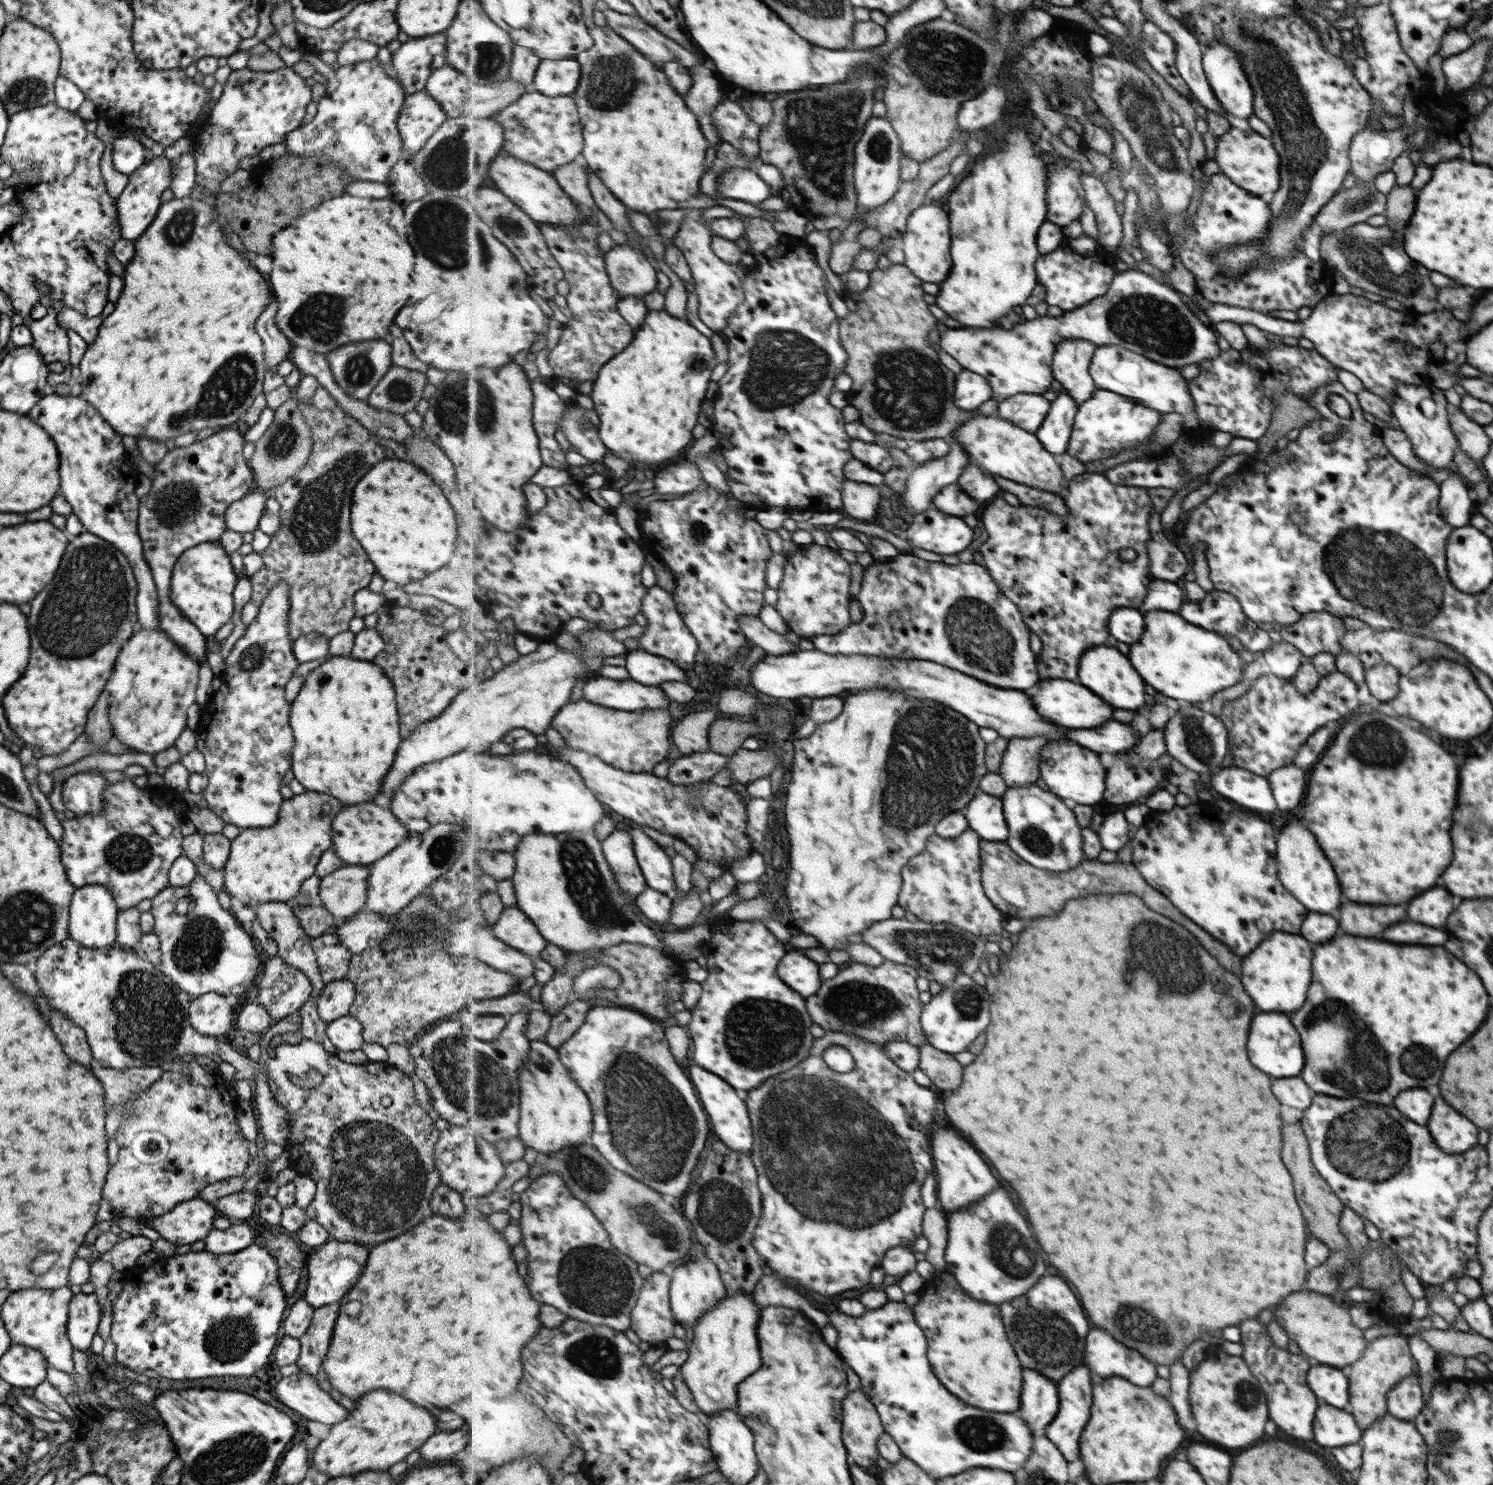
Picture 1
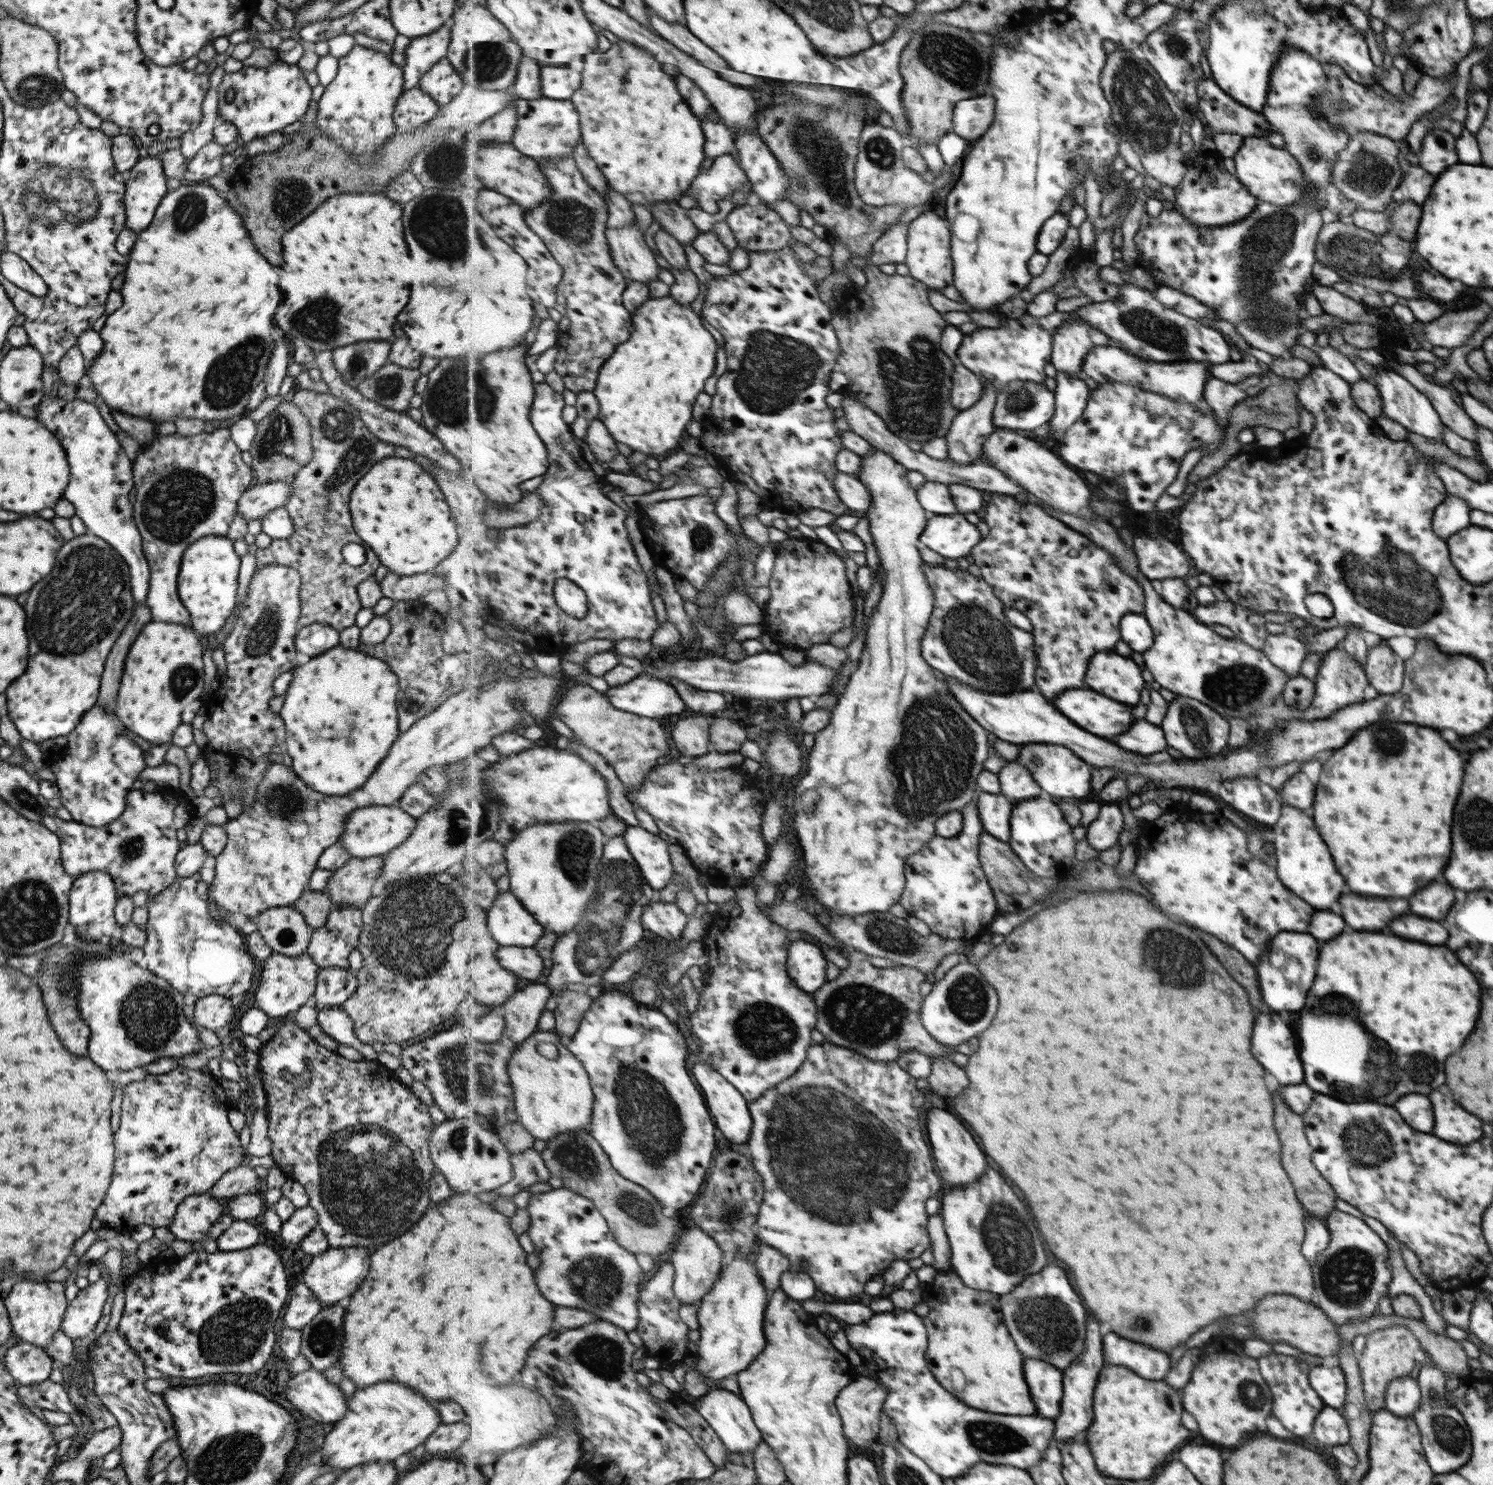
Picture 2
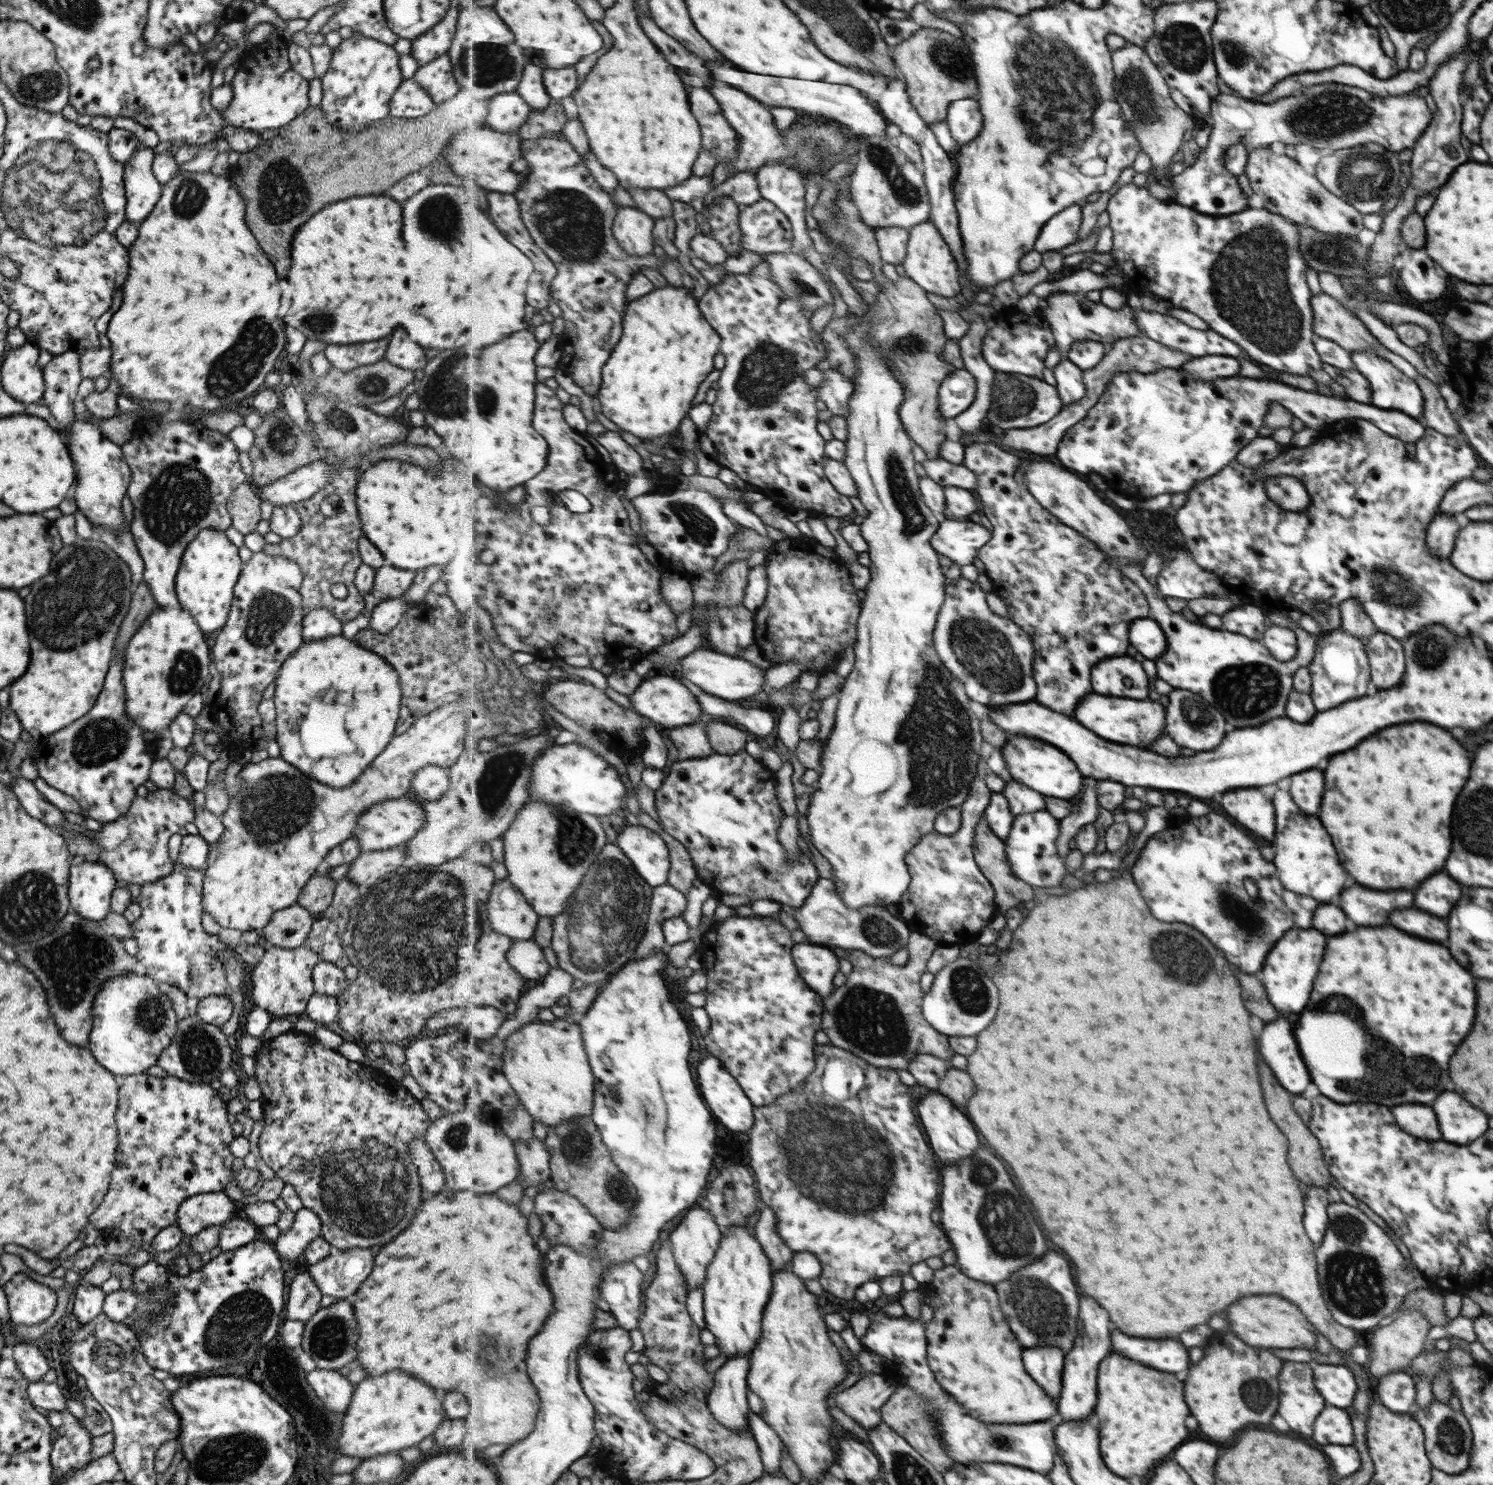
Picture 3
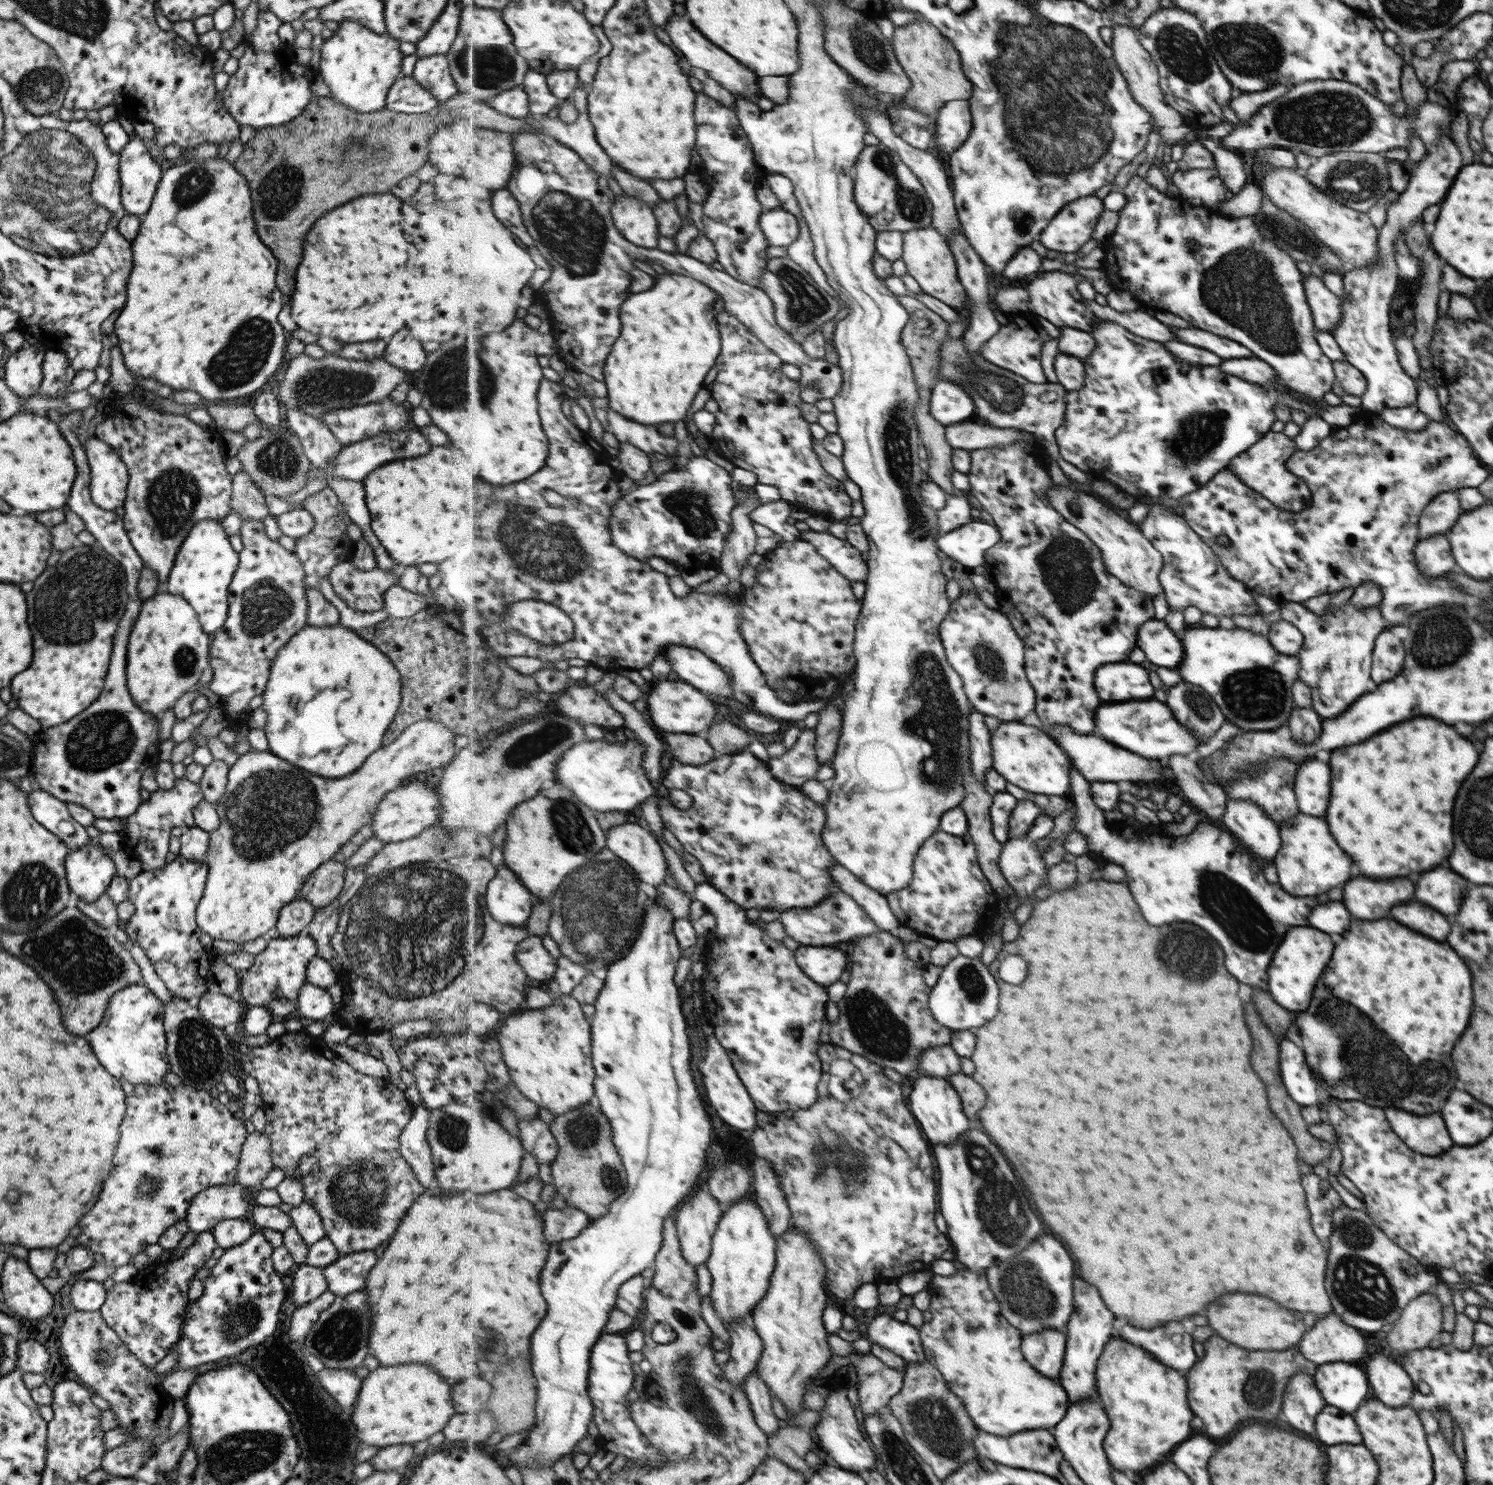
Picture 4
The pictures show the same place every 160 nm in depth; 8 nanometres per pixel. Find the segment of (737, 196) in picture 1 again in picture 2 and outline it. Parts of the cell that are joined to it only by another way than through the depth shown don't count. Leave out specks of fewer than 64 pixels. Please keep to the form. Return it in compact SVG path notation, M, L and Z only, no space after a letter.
M734 153L714 159L709 170L702 171L685 194L694 196L698 206L711 214L719 212L717 200L732 200L739 190L753 191L753 184Z

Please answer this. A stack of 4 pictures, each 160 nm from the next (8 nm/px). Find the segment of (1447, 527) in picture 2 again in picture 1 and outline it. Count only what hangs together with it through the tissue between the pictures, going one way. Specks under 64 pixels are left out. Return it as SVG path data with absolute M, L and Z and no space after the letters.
M1450 470L1447 478L1440 482L1439 490L1443 522L1450 524L1453 529L1467 525L1471 517L1471 500L1462 476Z

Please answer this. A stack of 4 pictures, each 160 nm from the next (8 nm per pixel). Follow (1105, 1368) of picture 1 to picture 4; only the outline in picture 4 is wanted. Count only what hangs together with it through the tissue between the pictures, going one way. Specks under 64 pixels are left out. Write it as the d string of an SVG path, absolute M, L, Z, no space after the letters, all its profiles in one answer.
M1167 1322L1167 1326L1151 1330L1123 1326L1117 1335L1149 1351L1156 1359L1159 1358L1159 1362L1175 1366L1175 1370L1187 1370L1195 1362L1195 1354L1191 1350L1191 1336L1183 1330L1179 1322Z

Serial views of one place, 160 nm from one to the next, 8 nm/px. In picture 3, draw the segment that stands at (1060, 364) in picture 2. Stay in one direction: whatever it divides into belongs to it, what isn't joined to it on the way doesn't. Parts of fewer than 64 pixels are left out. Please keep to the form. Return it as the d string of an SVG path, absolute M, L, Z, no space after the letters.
M1069 291L1052 292L1046 301L1048 305L1041 315L1049 323L1049 329L1054 338L1054 347L1060 350L1061 359L1068 358L1070 346L1077 341L1092 340L1109 345L1118 339L1140 336L1139 327L1135 322L1134 312L1130 304L1117 310L1109 308L1102 302L1092 302L1084 294Z

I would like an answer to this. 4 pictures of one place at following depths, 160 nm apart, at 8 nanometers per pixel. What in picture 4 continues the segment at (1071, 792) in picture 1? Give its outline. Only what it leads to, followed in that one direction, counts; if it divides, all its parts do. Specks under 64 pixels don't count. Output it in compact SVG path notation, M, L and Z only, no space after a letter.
M1035 721L1002 722L992 733L994 768L1008 782L1035 794L1068 796L1071 793L1071 764L1053 736Z

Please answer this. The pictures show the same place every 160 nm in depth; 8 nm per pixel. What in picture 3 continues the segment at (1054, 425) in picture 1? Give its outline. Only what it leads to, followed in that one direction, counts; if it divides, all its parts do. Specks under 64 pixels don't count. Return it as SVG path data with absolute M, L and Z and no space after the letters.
M1061 359L1053 368L1053 374L1065 405L1079 402L1085 396L1083 369L1072 360Z

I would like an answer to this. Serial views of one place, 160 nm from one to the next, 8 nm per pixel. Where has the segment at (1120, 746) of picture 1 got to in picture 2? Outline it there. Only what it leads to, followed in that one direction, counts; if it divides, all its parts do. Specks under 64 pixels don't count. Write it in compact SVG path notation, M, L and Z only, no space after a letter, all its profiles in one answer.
M1145 720L1135 722L1135 726L1131 726L1131 730L1123 734L1123 738L1119 738L1119 742L1115 744L1123 746L1123 750L1129 750L1131 753L1149 755L1162 752L1163 748L1168 745L1163 731Z

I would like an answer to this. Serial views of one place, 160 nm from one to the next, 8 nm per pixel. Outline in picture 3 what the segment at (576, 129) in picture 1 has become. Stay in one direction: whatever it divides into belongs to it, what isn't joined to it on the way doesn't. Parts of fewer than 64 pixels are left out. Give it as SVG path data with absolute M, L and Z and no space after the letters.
M553 102L543 110L533 109L528 116L528 121L521 128L519 136L521 141L539 140L547 138L551 134L562 134L563 128L567 125L568 118L571 115L566 113L566 109L561 102Z

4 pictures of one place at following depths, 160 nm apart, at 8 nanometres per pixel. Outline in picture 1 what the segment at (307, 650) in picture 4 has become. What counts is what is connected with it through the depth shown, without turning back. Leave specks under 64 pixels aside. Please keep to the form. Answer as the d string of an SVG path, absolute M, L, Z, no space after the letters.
M327 655L322 663L304 676L300 690L290 702L288 725L293 737L290 753L293 778L305 791L315 790L329 794L343 804L371 800L379 790L383 774L393 762L393 754L399 742L402 742L395 706L394 688L380 666L351 656Z

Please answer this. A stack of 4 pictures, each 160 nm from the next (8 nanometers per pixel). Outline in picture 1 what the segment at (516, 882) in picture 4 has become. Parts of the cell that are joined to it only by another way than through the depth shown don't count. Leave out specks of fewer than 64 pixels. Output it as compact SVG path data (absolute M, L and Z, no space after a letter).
M505 907L499 920L492 927L497 938L515 947L529 956L541 957L548 940L541 934L539 927L523 910L517 907Z

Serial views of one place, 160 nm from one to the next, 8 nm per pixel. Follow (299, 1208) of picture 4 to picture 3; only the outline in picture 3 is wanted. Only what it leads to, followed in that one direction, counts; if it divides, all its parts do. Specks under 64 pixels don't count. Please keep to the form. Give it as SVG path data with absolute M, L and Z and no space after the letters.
M301 1207L292 1216L291 1228L274 1241L273 1247L279 1258L293 1260L298 1258L306 1246L320 1236L321 1222L311 1210Z

